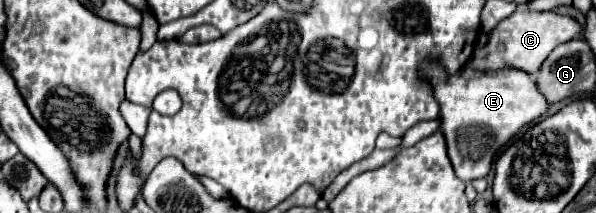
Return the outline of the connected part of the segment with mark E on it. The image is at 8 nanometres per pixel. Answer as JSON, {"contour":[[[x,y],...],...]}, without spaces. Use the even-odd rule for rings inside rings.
{"contour":[[[424,63],[422,75],[434,85],[434,97],[440,103],[448,157],[456,177],[464,183],[486,177],[492,169],[496,151],[500,151],[522,127],[540,121],[550,107],[546,97],[536,89],[536,79],[518,69],[504,67],[476,73],[465,65],[456,75],[448,77],[440,65]]]}

